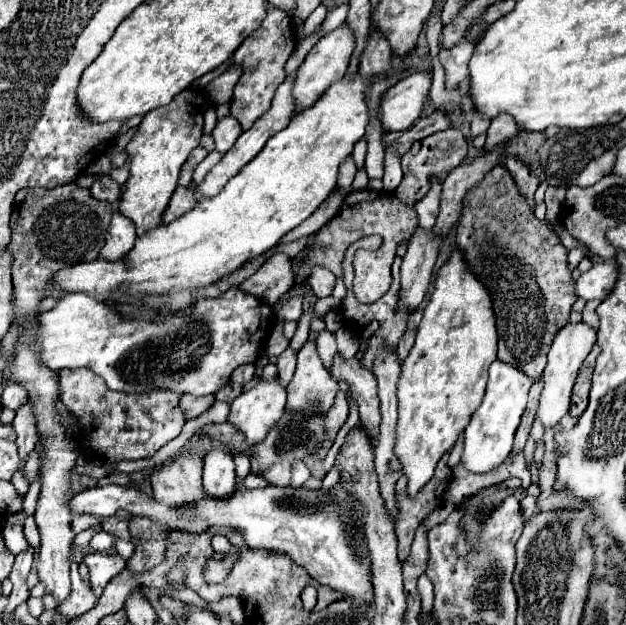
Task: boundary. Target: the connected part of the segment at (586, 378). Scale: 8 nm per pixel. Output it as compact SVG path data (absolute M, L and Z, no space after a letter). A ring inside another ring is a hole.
M594 346L590 350L590 354L586 356L582 368L580 368L580 374L576 378L576 384L574 384L574 390L572 390L572 406L570 406L570 416L574 420L578 420L586 406L588 406L588 392L590 392L590 386L592 386L592 370L594 370L594 362L596 362L596 356L600 354L600 348Z

